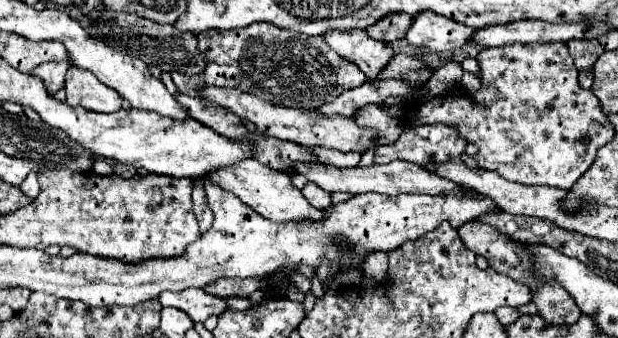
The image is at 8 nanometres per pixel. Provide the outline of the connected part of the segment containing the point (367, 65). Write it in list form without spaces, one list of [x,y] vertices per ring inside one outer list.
[[[358,28],[328,30],[326,34],[322,34],[322,38],[338,56],[354,62],[368,76],[368,80],[374,80],[394,54],[386,42],[378,42]]]

